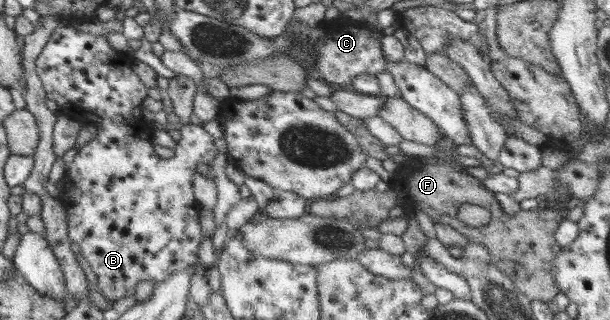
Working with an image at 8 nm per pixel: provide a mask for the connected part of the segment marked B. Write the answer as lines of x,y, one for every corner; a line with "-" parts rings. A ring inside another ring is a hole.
76,26
56,27
44,49
34,62
34,70
42,82
48,100
54,100
62,115
76,119
82,125
97,126
97,135
78,149
67,169
72,188
64,192
61,203
67,212
67,233
79,244
80,254
96,274
102,295
110,302
135,294
138,283
144,280
162,282
170,274
186,270
198,261
198,246
202,228
199,216
201,204
194,197
194,171
200,164
211,164
218,153
214,138
203,126
183,124
177,134
175,155
160,158
151,140
140,140
140,122
133,116
133,108
142,105
147,88
132,70
132,55
114,51
102,35
84,33

